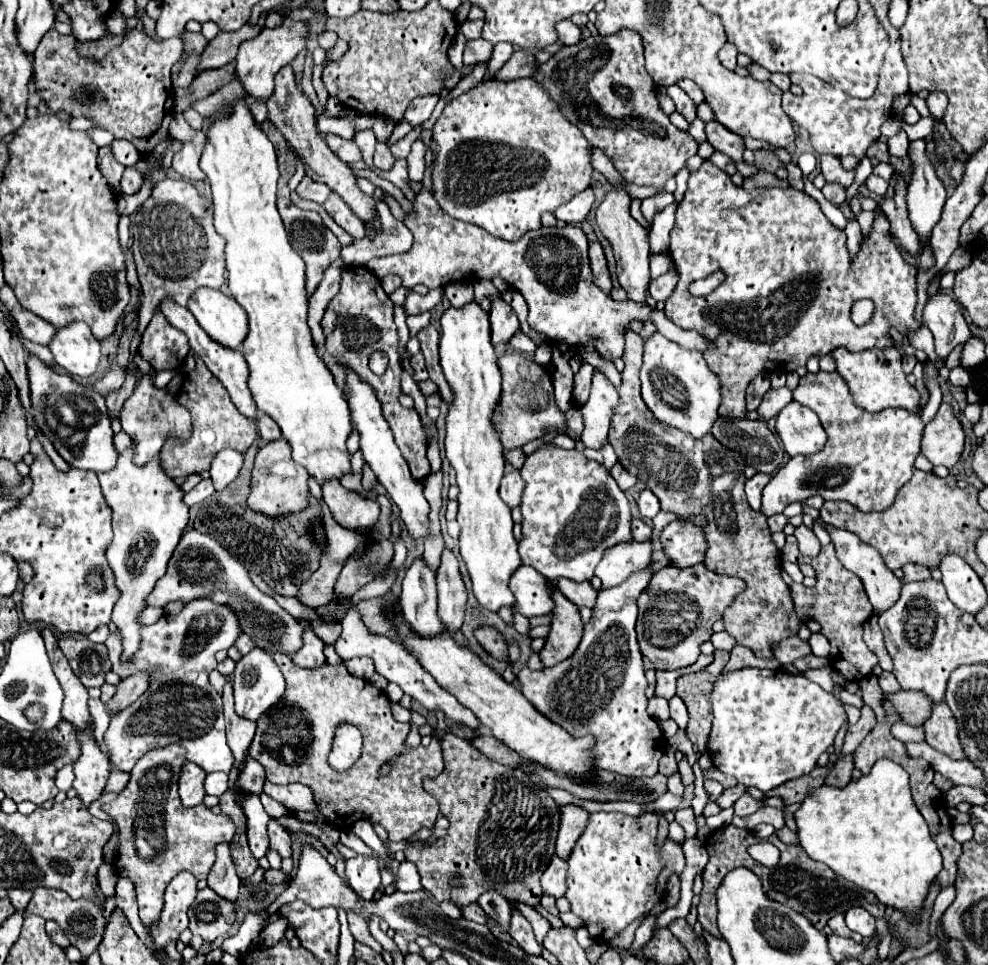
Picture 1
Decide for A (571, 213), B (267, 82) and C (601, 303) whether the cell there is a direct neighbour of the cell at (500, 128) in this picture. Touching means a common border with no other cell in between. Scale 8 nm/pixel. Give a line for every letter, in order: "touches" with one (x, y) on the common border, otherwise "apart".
A: touches (571, 198)
B: apart
C: touches (477, 224)

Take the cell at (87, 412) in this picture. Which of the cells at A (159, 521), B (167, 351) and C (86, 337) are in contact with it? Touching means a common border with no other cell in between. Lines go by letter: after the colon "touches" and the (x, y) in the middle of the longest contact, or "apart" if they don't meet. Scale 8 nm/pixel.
A: touches (113, 467)
B: apart
C: touches (68, 373)

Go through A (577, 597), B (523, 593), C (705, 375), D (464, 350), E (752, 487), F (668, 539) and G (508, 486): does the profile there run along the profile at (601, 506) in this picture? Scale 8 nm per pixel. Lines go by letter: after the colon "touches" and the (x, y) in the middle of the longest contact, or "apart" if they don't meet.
A: touches (572, 579)
B: touches (538, 572)
C: apart
D: touches (519, 554)
E: apart
F: apart
G: touches (523, 487)

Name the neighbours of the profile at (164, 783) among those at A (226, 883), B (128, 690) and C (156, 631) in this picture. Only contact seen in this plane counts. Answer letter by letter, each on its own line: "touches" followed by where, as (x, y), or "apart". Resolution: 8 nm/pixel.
A: touches (215, 856)
B: apart
C: touches (162, 746)

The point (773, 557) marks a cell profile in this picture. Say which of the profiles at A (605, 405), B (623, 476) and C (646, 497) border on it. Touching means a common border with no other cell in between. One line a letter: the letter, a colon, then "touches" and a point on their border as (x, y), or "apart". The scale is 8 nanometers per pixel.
A: touches (613, 411)
B: touches (627, 470)
C: touches (655, 496)

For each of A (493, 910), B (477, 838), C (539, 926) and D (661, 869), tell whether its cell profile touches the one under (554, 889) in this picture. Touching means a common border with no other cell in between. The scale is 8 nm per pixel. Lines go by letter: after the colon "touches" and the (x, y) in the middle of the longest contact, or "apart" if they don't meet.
A: apart
B: touches (543, 873)
C: apart
D: touches (565, 877)

